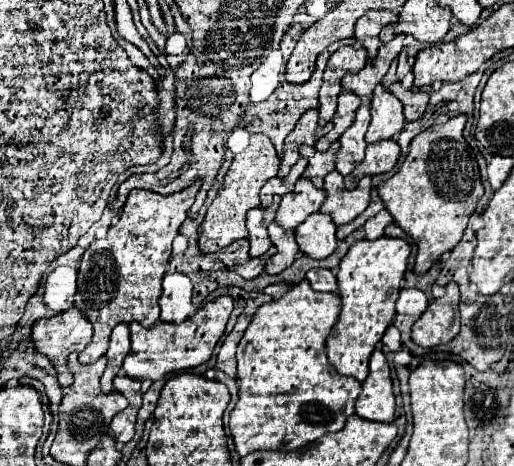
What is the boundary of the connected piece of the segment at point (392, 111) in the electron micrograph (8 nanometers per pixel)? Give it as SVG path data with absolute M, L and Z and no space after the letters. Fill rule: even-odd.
M381 83L375 87L371 97L371 123L367 129L367 143L375 143L381 139L391 139L405 125L401 101L391 95Z

